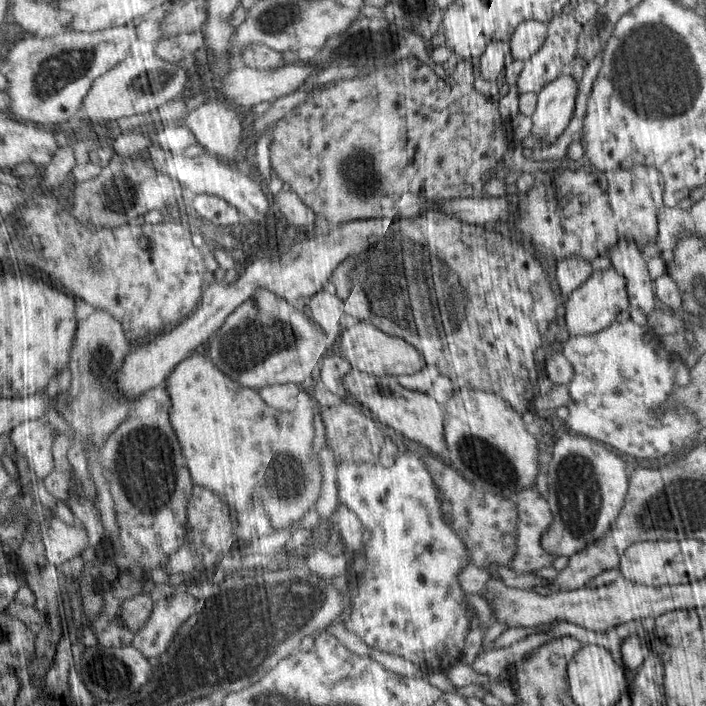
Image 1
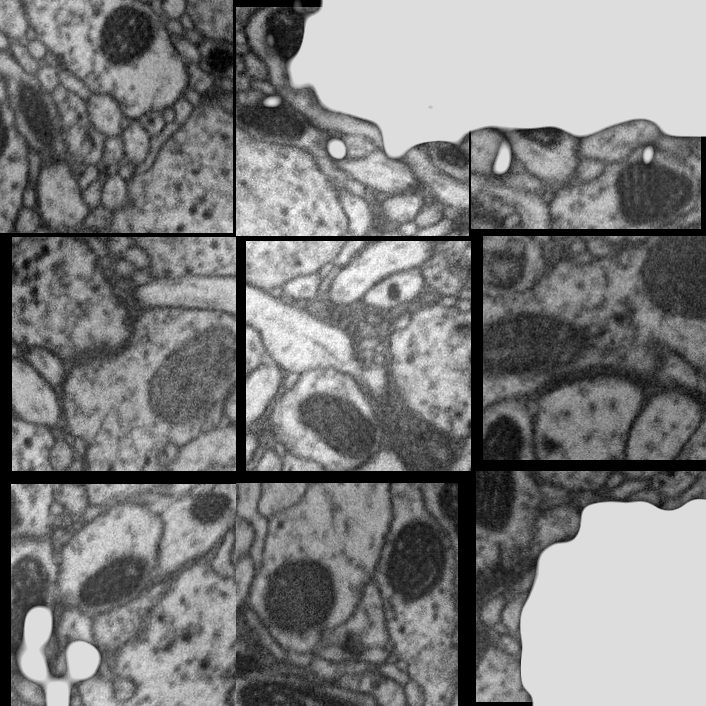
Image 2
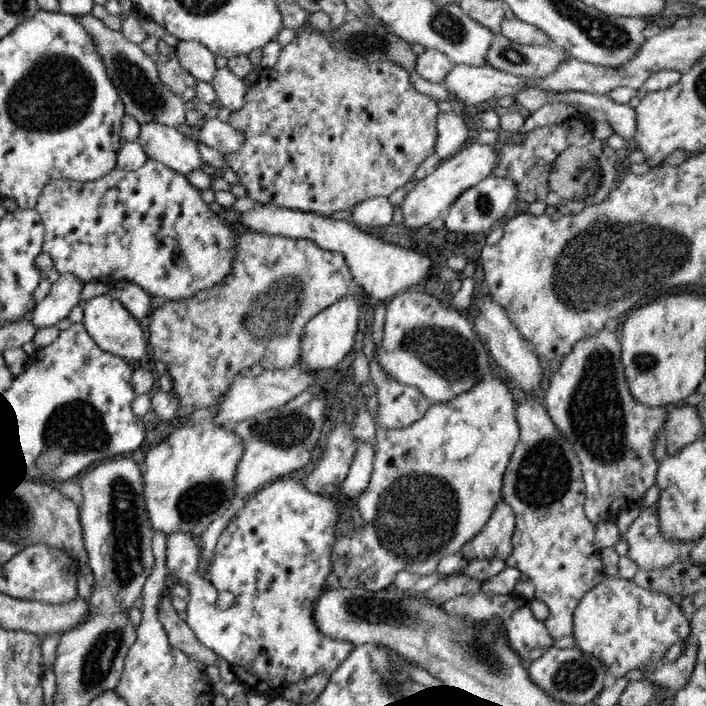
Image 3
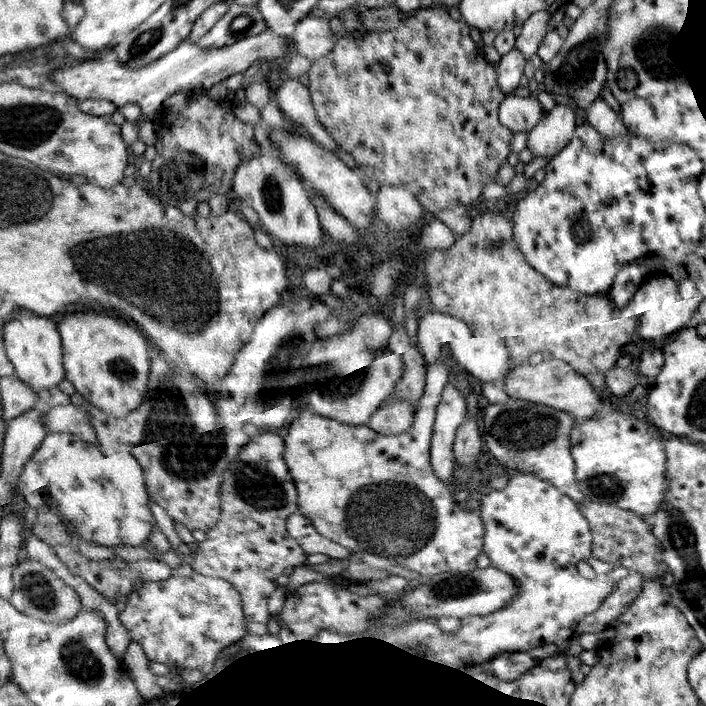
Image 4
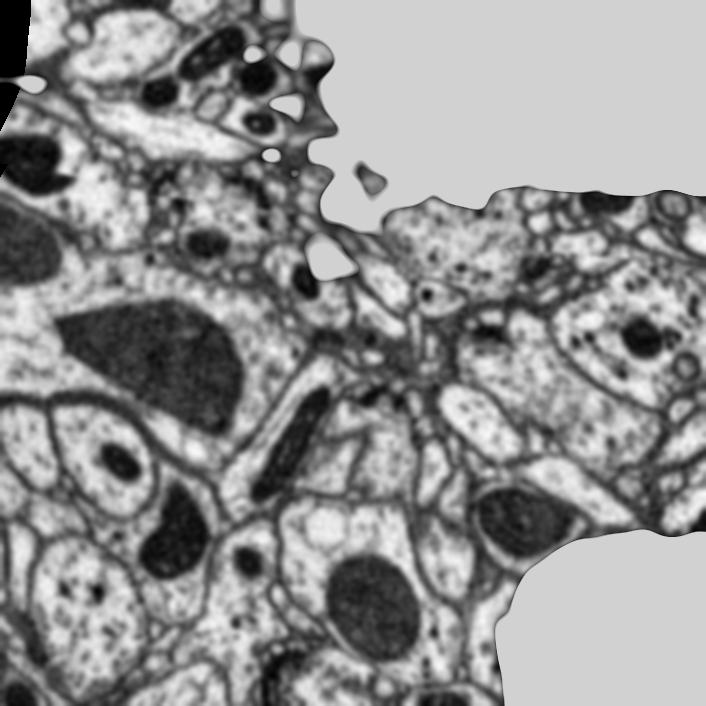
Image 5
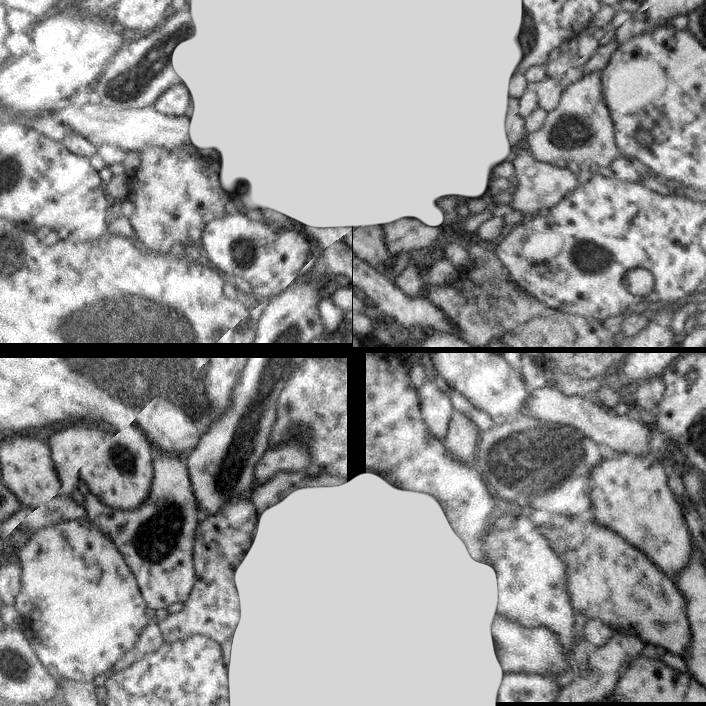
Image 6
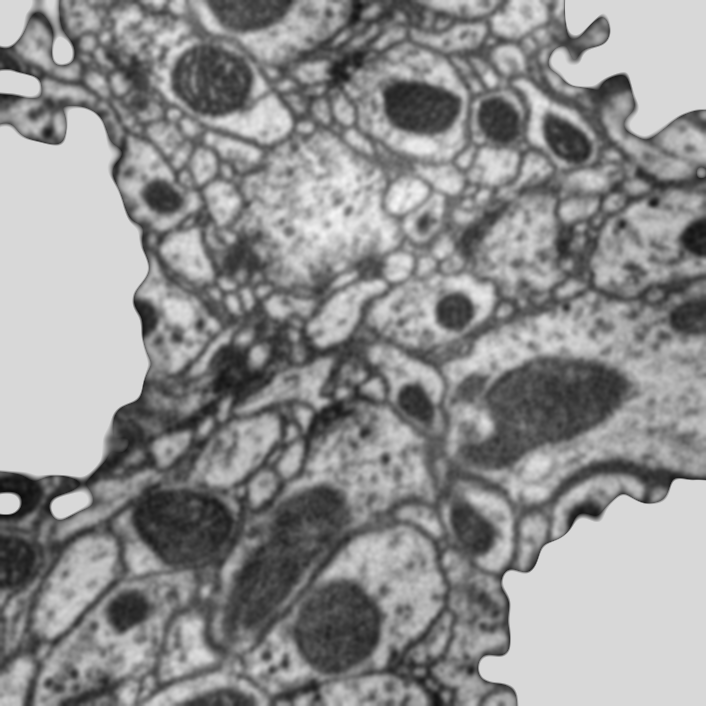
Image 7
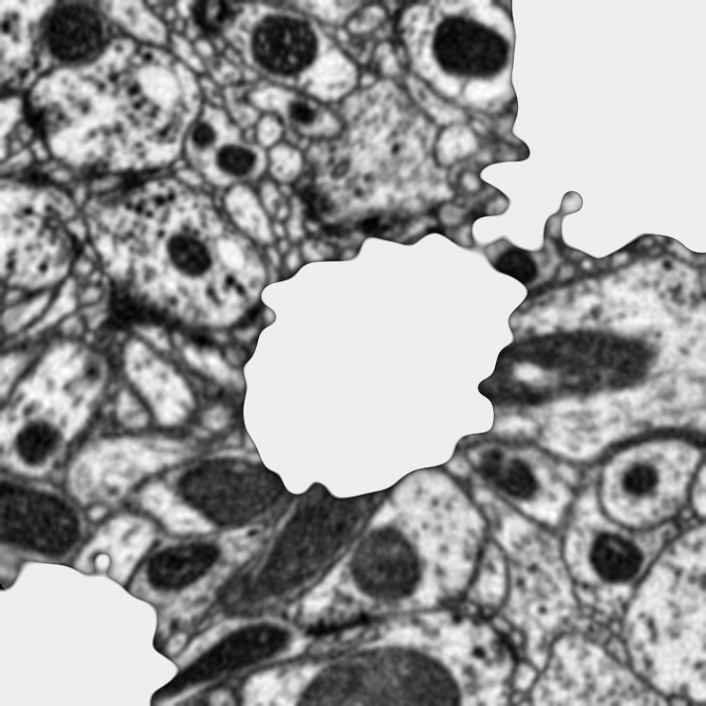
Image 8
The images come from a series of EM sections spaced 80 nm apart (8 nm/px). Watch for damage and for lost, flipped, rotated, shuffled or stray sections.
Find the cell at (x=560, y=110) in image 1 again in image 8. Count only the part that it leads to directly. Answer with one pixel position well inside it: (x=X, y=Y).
(x=239, y=201)

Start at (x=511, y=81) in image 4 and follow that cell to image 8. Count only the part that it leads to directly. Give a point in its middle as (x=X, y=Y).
(x=284, y=164)

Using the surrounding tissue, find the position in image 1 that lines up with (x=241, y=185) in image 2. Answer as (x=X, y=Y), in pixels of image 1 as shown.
(x=372, y=118)

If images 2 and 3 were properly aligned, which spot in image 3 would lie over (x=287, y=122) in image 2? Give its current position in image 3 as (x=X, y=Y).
(x=371, y=41)

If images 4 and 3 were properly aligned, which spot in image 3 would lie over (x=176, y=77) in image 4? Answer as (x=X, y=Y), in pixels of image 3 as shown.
(x=572, y=79)

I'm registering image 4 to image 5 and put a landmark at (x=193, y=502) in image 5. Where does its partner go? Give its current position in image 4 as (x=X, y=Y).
(x=181, y=418)

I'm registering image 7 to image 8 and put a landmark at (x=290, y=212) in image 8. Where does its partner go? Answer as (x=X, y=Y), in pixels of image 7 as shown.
(x=241, y=262)

